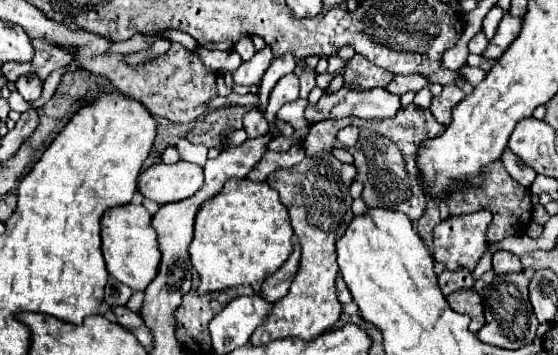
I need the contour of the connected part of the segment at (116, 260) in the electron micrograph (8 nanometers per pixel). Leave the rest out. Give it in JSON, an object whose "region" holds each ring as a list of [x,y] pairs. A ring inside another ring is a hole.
{"region":[[[122,205],[108,209],[102,217],[102,253],[110,277],[128,285],[132,291],[144,291],[150,281],[156,277],[160,265],[158,235],[152,227],[152,217],[142,205]]]}

